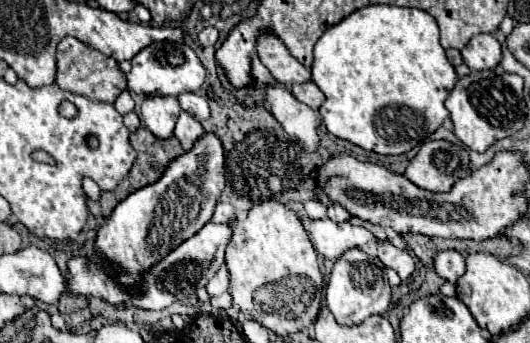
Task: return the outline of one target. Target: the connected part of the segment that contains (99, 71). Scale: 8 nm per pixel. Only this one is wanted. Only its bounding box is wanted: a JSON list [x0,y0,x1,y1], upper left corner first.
[56,37,126,103]

